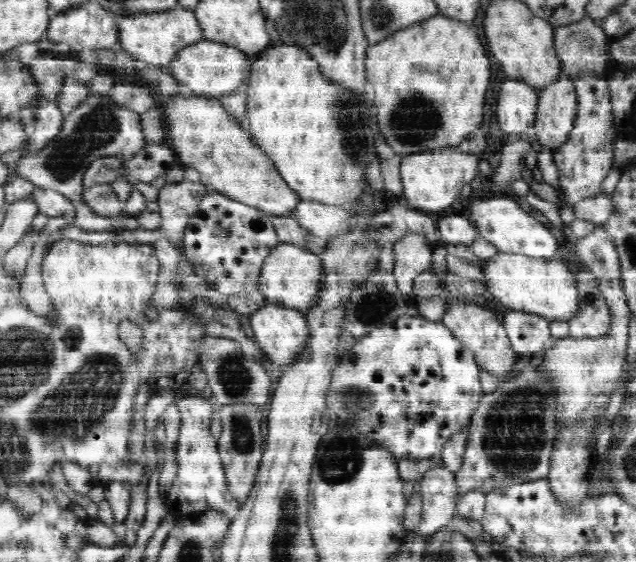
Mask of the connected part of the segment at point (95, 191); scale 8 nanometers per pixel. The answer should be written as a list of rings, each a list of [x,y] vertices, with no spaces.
[[[111,183],[84,188],[82,199],[94,213],[103,217],[117,217],[123,211],[125,204],[119,198],[118,192],[113,192]]]

